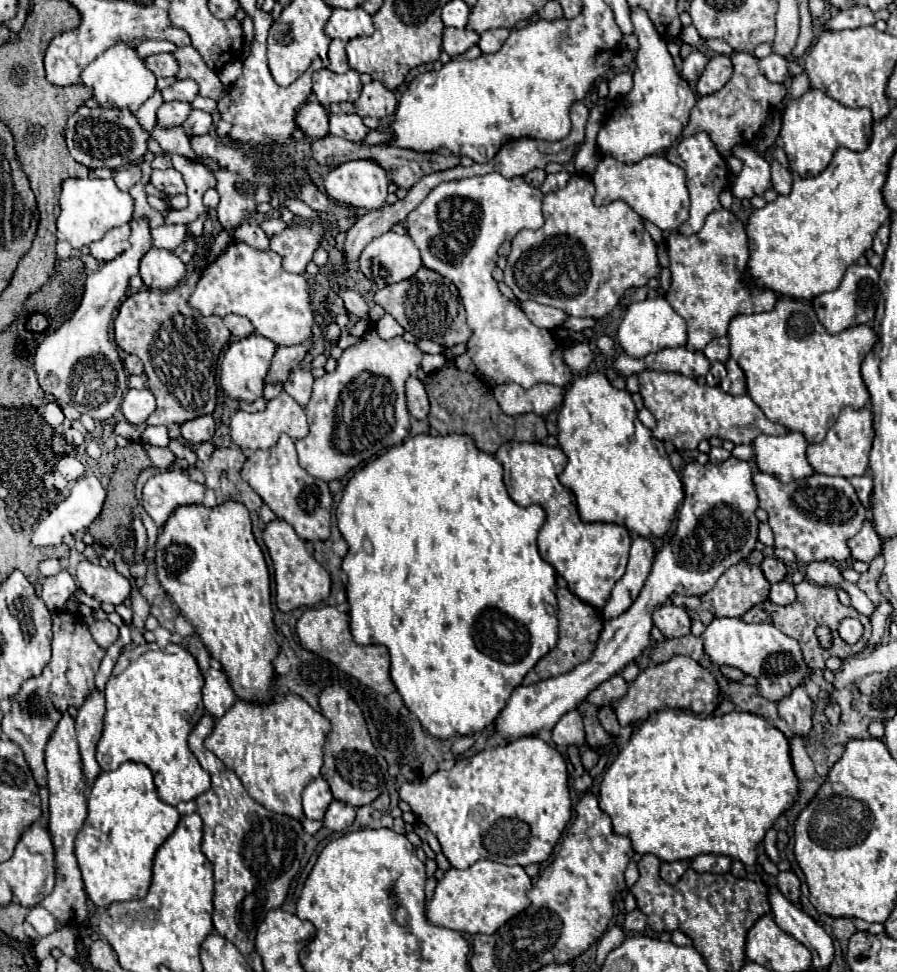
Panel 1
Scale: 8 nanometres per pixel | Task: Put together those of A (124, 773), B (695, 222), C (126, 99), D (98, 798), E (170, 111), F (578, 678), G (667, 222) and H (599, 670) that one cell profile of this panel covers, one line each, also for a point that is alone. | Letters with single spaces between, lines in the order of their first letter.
A D
B
C
E
F H
G

